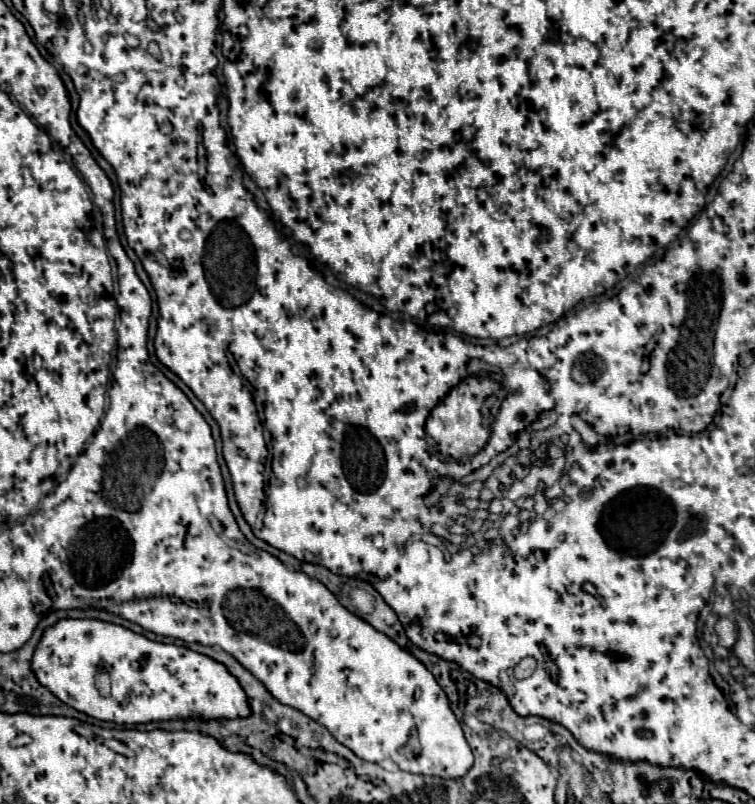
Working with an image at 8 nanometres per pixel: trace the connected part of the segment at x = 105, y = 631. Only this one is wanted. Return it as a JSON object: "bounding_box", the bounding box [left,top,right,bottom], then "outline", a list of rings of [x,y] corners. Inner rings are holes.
{"bounding_box":[31,618,247,724],"outline":[[[61,618],[43,630],[33,652],[31,670],[41,686],[63,704],[97,720],[141,724],[171,718],[243,718],[247,696],[227,668],[185,646],[159,644],[119,624],[95,618]],[[99,664],[111,668],[111,694],[101,696],[95,684]]]}

